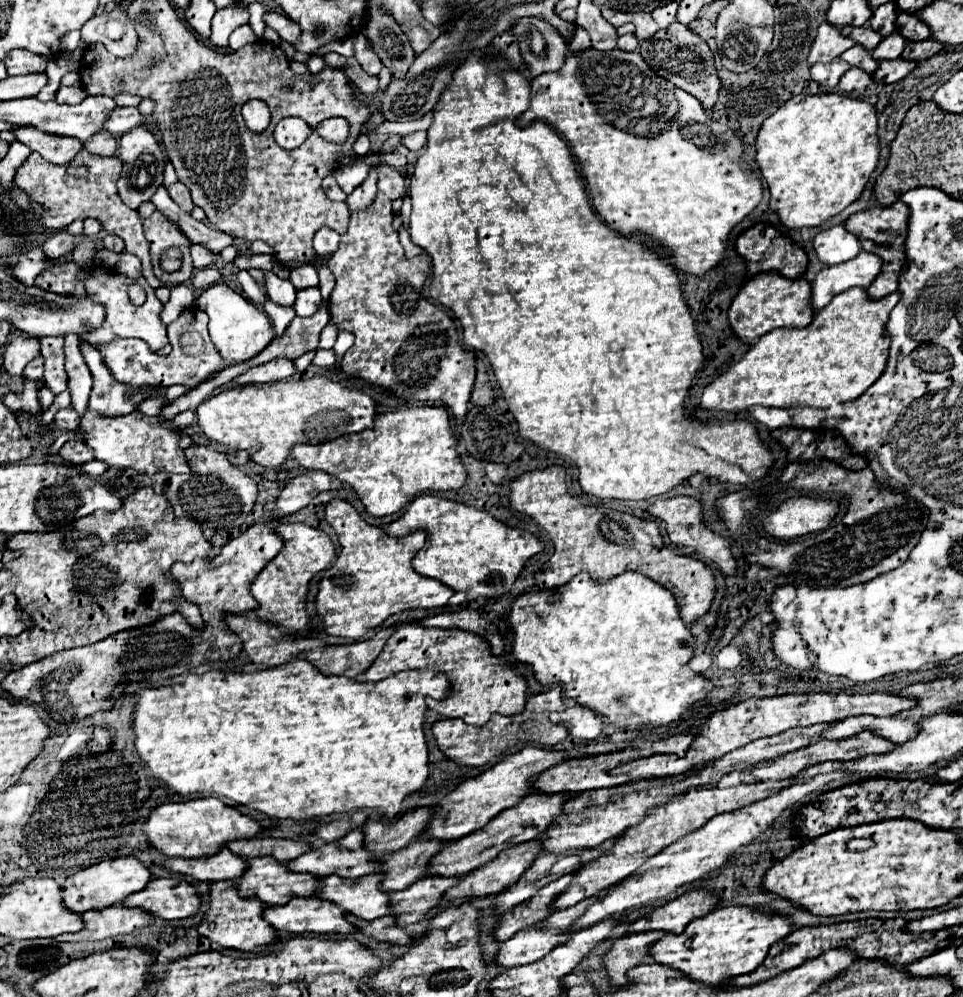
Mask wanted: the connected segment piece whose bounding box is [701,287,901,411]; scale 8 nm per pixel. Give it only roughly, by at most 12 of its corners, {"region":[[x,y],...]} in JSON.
{"region":[[851,287],[763,335],[703,409],[827,409],[889,357],[901,295]]}

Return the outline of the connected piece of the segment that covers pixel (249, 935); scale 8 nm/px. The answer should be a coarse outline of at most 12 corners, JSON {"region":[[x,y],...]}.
{"region":[[229,881],[211,885],[199,935],[223,949],[265,951],[263,903]]}

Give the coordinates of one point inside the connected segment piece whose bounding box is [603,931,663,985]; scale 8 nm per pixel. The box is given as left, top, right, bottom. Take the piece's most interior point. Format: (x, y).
(626, 952)

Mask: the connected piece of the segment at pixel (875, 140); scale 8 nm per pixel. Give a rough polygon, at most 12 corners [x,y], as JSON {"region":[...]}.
{"region":[[799,95],[757,135],[771,209],[817,227],[879,163],[875,107]]}

